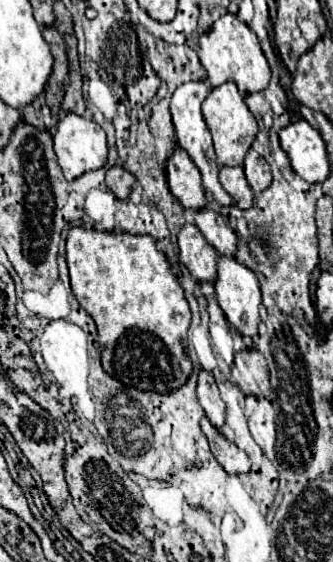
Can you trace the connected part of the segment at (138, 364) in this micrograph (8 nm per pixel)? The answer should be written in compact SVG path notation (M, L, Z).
M71 227L67 235L67 265L77 301L97 323L103 369L113 379L139 391L169 395L185 385L193 371L183 347L191 309L165 255L157 251L155 239Z

